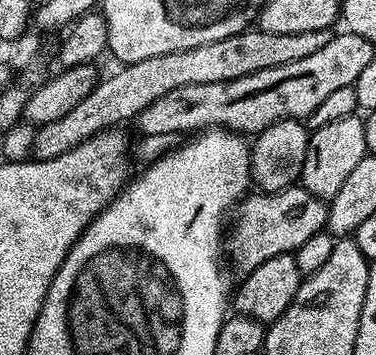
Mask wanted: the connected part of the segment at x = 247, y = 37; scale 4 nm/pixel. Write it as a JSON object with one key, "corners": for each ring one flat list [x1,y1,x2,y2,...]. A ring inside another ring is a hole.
{"corners":[[249,30,247,32,239,32,230,38,226,38,222,42,210,42,206,46,194,46,190,50,174,50,174,54,162,54,158,58,142,58,142,62,134,62,133,64,126,64,117,67,117,72,113,76,108,76,97,83,94,90,90,90,90,94,86,94,86,98,82,98,82,102,78,102,78,106,74,106,62,118,58,118,54,122,46,122,36,128,36,141,32,143,30,152,37,160,49,160,50,158,58,158,62,154,66,154,70,150,74,150,74,146,78,146,82,142,86,142,91,136,97,136,100,132,106,132,120,126,123,120,128,122,135,121,140,112,150,106,150,102,154,102,157,98,162,98,162,94,168,94,170,90,178,90,178,86,194,86,194,83,201,82,230,82,234,78,246,78,246,74,254,74,258,70,270,70,270,66,286,66,286,62,299,62,301,58,310,58,310,54,315,54,318,50,322,50,322,46,326,46,326,42,332,40,333,33,331,31,323,32,322,30,314,30,306,34,270,34,269,32,262,32,259,30]]}

